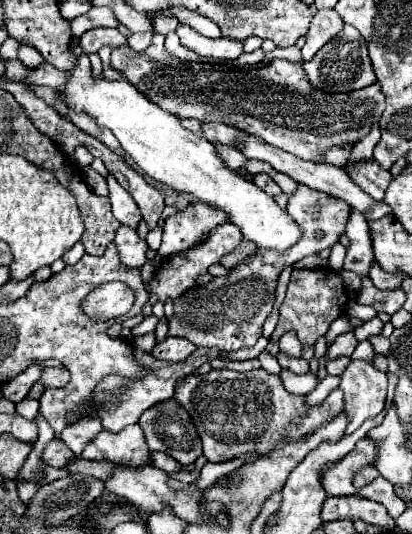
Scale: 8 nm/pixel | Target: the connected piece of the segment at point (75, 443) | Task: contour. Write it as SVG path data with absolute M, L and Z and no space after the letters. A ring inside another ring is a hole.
M87 417L87 419L81 419L73 425L67 425L63 441L67 443L69 449L73 449L75 455L79 455L81 449L85 447L85 441L89 441L89 437L95 437L95 433L99 433L101 429L103 427L97 417Z

